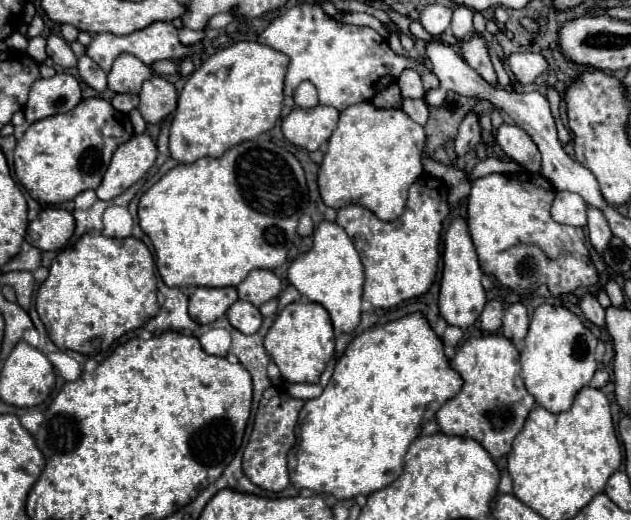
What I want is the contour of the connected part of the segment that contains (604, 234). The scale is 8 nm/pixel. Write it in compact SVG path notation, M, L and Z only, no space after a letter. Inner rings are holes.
M588 204L588 238L590 238L590 244L594 246L594 250L602 256L604 250L606 250L606 244L610 242L612 238L612 232L610 232L610 226L608 226L608 220L606 216L602 214L602 210L594 208Z

